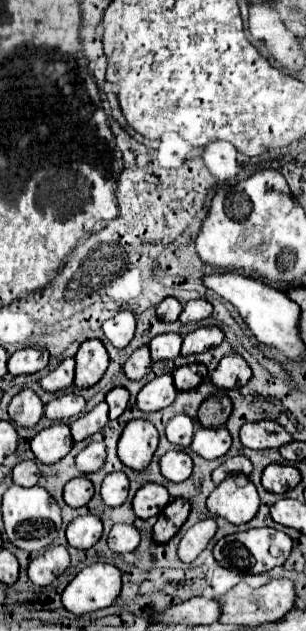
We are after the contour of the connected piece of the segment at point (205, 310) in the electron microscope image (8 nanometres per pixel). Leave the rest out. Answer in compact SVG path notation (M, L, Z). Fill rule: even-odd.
M189 300L185 306L183 306L183 312L179 316L179 322L181 324L189 324L189 322L201 322L205 320L207 316L211 316L213 312L213 306L207 302L207 300Z

